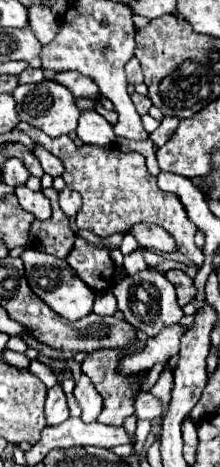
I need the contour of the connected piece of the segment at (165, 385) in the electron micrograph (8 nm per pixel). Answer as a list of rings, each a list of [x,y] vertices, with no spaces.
[[[166,366],[162,371],[162,374],[160,375],[159,379],[150,390],[150,392],[155,397],[159,398],[162,402],[163,412],[162,412],[161,421],[164,418],[164,415],[166,415],[167,413],[168,405],[171,399],[171,390],[173,387],[172,373],[173,373],[173,369]]]

